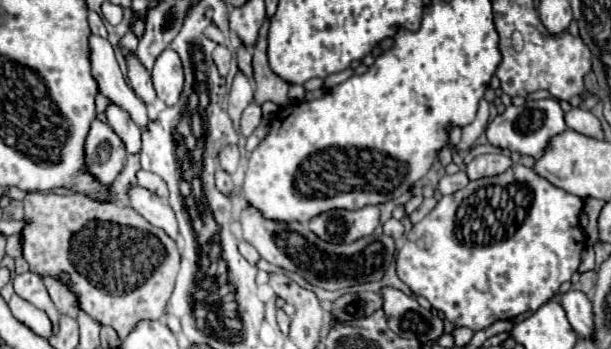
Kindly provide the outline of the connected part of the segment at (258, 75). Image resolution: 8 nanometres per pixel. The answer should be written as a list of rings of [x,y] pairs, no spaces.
[[[266,18],[255,43],[255,53],[253,53],[253,81],[255,81],[255,101],[259,105],[271,101],[275,105],[285,105],[289,103],[287,89],[289,85],[279,79],[271,69],[269,69],[267,56],[267,37],[270,27],[270,19]]]

